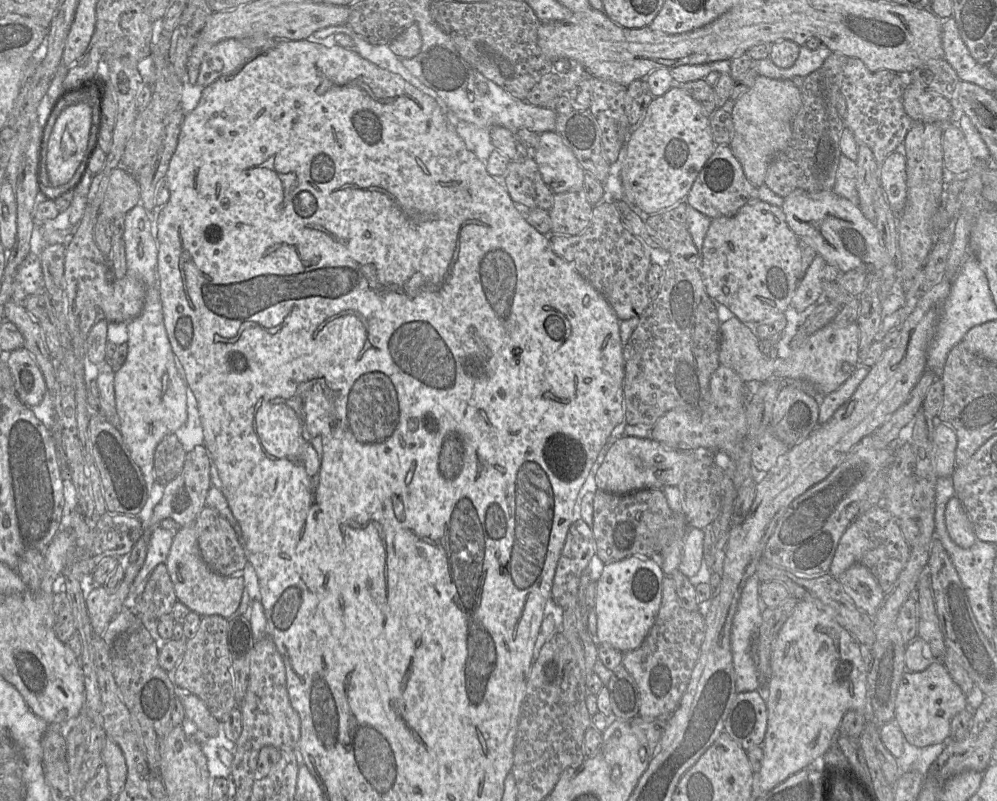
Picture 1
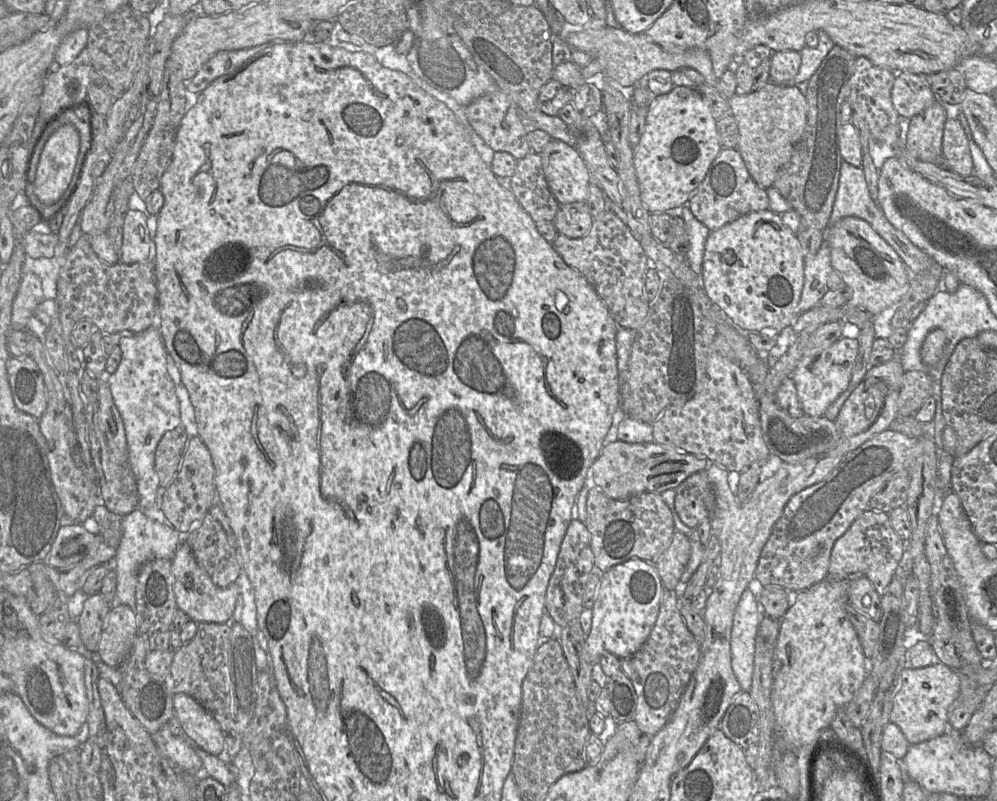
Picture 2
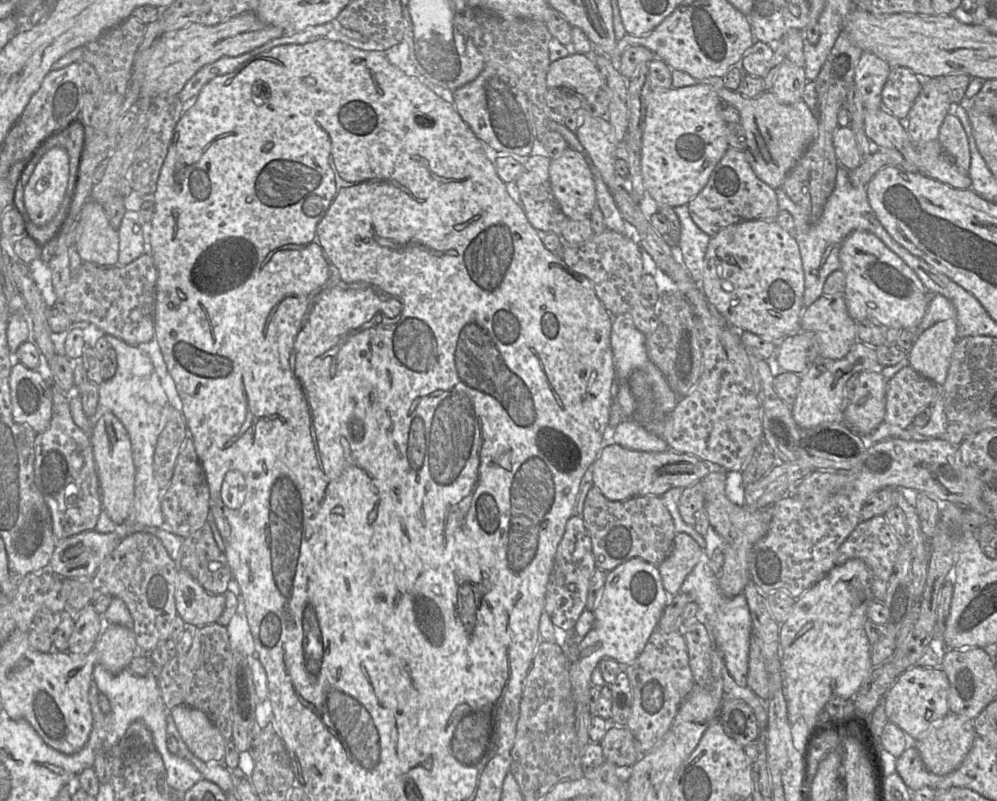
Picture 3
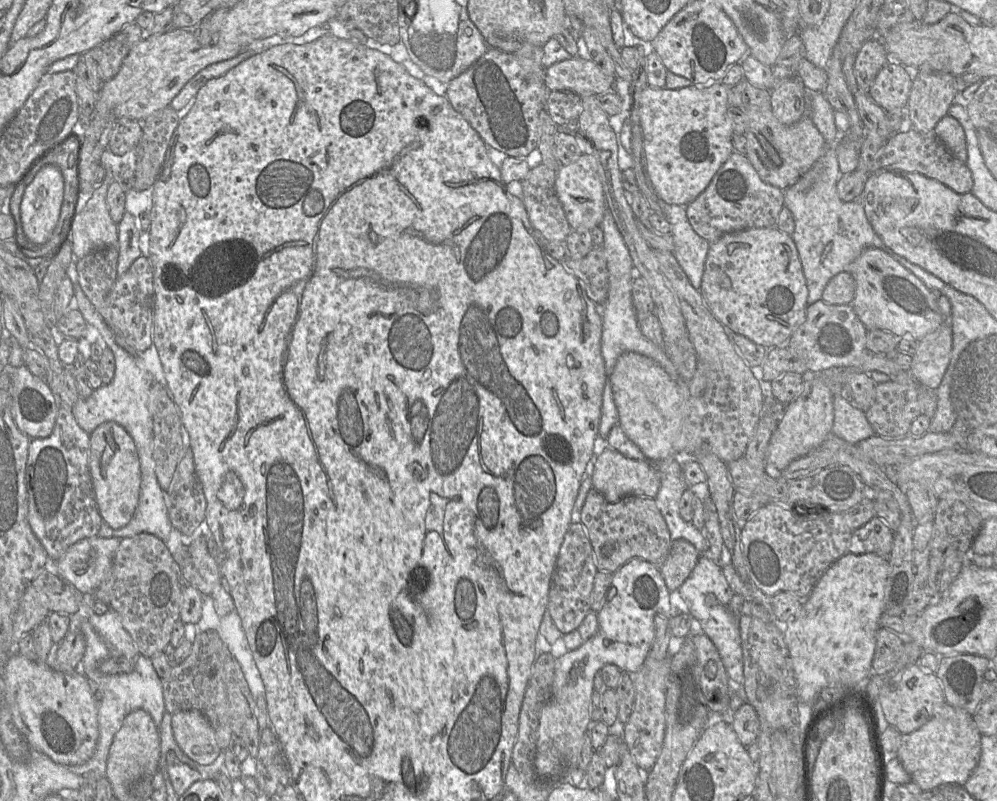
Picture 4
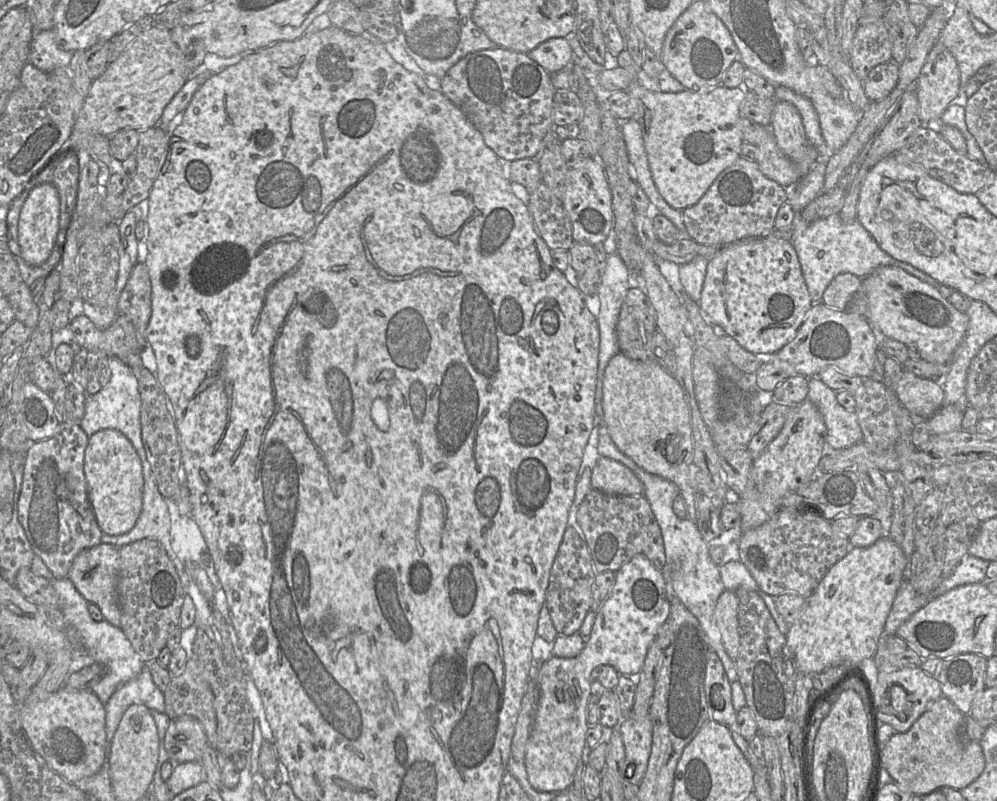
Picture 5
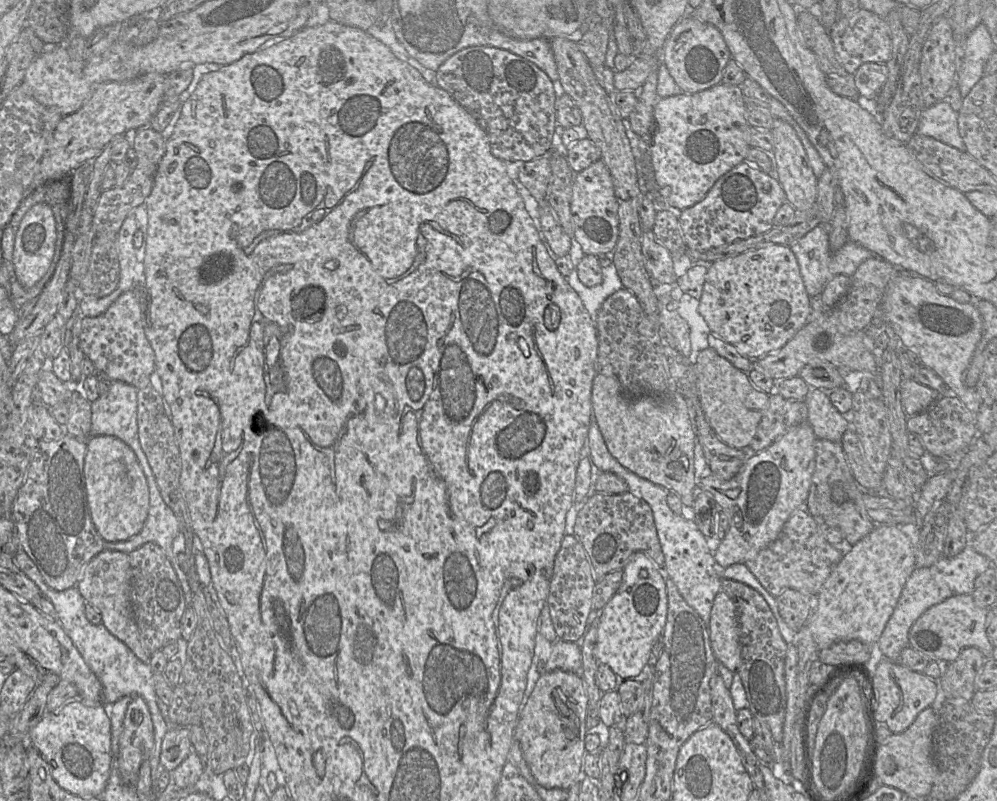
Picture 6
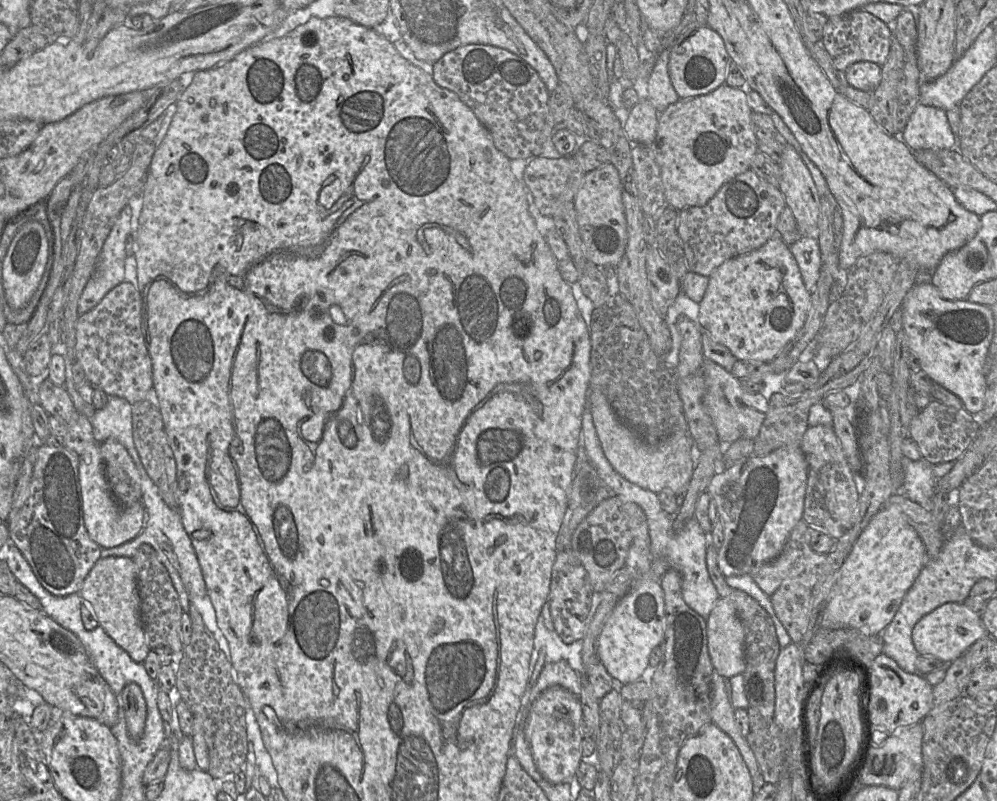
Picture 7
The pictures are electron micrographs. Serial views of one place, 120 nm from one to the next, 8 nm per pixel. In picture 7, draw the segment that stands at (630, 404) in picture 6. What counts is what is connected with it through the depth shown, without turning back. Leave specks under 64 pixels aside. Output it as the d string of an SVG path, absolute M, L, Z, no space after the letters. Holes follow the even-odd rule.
M590 386L589 406L604 455L622 477L656 494L662 490L671 490L676 496L683 496L694 469L690 456L694 441L688 429L687 431L675 431L663 442L649 445L619 420L606 396L598 388Z

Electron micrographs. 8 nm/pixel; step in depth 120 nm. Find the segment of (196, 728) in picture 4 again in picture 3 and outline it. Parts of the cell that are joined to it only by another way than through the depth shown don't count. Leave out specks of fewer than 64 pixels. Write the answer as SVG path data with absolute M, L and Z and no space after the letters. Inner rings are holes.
M178 705L171 710L176 727L189 750L207 763L225 757L226 740L201 710Z

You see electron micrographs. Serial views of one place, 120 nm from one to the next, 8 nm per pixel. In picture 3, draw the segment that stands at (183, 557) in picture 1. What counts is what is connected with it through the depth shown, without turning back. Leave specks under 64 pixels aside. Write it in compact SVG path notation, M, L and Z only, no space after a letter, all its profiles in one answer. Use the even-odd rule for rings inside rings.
M179 568L175 602L178 615L187 624L201 627L216 623L225 608L225 594L207 592L189 573Z

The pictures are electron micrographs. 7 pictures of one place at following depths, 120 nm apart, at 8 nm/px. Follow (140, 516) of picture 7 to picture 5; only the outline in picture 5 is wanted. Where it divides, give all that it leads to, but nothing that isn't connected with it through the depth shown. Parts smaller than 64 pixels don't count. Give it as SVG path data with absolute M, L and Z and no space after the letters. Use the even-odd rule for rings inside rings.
M104 429L88 438L84 456L87 493L96 521L104 534L128 533L142 511L144 478L140 458L130 440L114 429Z

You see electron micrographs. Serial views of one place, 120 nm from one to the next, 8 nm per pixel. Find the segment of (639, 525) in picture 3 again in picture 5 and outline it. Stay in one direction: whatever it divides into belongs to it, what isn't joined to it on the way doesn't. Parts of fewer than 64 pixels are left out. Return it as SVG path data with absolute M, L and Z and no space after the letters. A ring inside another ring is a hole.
M591 489L577 511L576 527L588 545L596 573L617 572L636 555L647 557L658 570L662 571L665 566L666 558L661 530L649 502L643 495L607 495Z

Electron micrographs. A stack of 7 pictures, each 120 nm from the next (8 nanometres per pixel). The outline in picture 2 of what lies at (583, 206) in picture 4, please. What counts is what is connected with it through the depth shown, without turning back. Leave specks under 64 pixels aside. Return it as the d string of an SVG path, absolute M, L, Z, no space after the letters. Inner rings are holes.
M552 139L539 155L548 187L559 204L587 202L591 177L575 148Z

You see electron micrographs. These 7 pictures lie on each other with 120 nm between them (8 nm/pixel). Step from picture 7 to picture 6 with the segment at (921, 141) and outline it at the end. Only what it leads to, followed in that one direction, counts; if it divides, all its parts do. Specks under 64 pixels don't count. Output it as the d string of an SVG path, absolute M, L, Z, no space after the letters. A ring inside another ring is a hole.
M940 101L922 111L916 134L932 137L960 151L966 151L958 130L958 113L947 101Z

